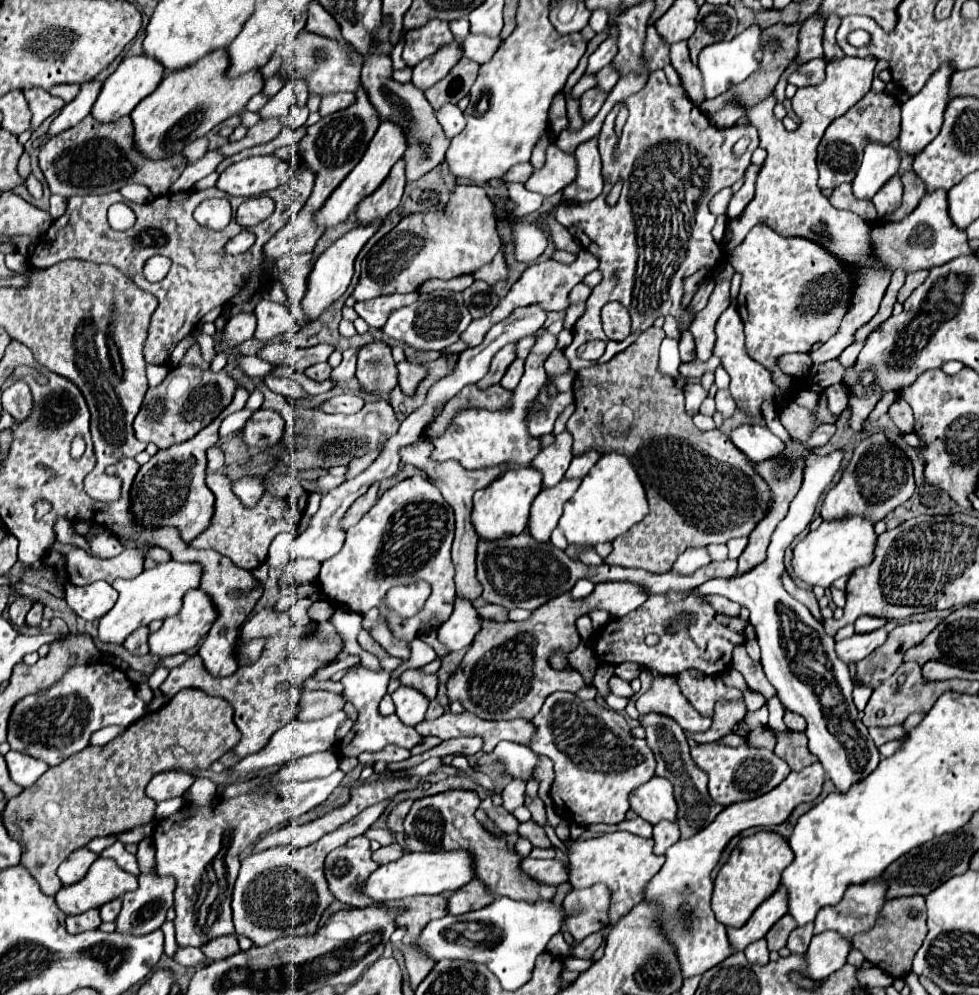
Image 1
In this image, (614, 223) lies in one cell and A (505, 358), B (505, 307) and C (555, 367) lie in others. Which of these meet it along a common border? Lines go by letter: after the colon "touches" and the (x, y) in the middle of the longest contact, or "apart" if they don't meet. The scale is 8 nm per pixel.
A: apart
B: touches (593, 254)
C: touches (567, 359)

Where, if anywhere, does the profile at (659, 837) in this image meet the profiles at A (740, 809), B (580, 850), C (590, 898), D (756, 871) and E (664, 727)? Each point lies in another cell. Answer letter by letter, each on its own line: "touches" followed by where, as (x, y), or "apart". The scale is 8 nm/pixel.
A: touches (671, 846)
B: touches (653, 847)
C: apart
D: apart
E: touches (679, 829)

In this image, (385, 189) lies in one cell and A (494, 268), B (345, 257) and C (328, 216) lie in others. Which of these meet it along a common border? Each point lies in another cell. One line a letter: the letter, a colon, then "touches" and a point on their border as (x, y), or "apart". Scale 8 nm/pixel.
A: apart
B: touches (369, 220)
C: touches (378, 184)

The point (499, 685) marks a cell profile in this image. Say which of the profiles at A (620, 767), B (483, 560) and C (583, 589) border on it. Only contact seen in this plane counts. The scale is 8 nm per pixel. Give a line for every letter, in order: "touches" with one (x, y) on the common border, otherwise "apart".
A: touches (548, 696)
B: touches (625, 580)
C: touches (581, 597)

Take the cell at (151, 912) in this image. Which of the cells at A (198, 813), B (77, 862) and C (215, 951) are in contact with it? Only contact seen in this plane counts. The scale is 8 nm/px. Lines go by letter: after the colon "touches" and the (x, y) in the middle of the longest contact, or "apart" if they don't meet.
A: touches (175, 884)
B: apart
C: apart

